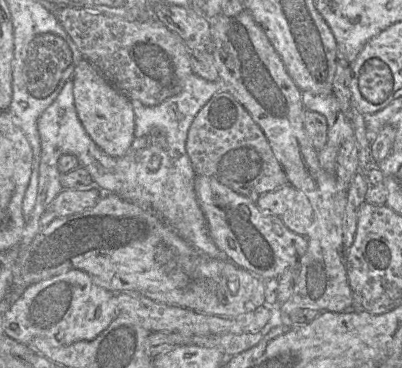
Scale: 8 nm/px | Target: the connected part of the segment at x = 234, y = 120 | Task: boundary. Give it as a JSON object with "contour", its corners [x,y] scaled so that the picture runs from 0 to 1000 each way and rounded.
{"contour":[[[565,247],[535,255],[490,307],[463,380],[465,418],[488,476],[512,476],[637,552],[647,530],[716,500],[652,351]]]}

